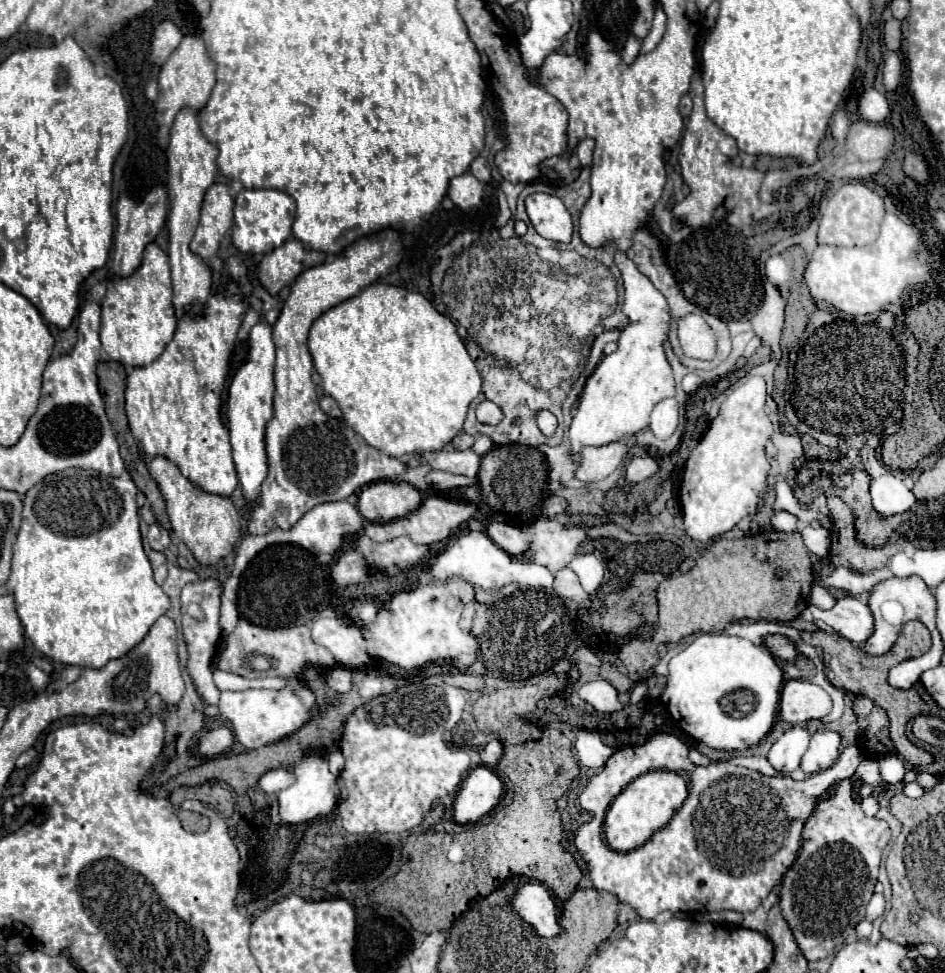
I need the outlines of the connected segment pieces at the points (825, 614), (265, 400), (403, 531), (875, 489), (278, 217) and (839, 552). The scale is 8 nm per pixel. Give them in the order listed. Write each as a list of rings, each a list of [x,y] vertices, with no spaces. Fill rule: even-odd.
[[[840,597],[836,599],[836,605],[832,609],[818,609],[814,605],[808,605],[806,611],[802,613],[806,621],[824,621],[830,625],[836,633],[842,637],[862,643],[870,637],[874,623],[872,623],[872,613],[866,603],[854,599],[854,597]]]
[[[256,323],[248,337],[250,349],[246,363],[234,373],[228,387],[228,403],[226,403],[226,419],[230,429],[232,457],[236,463],[236,473],[244,489],[244,497],[254,501],[260,493],[260,485],[268,475],[266,447],[264,447],[264,429],[272,419],[272,397],[274,397],[274,341],[272,327],[268,323]]]
[[[426,491],[424,499],[422,499],[422,505],[414,513],[410,513],[410,515],[406,515],[402,519],[386,521],[386,523],[370,523],[370,521],[366,521],[364,533],[374,541],[388,541],[388,539],[394,539],[398,535],[408,535],[418,543],[428,543],[430,545],[430,543],[436,543],[436,541],[444,541],[448,537],[452,525],[458,527],[462,523],[462,519],[464,519],[464,517],[460,517],[462,509],[464,509],[462,503],[456,503],[456,501],[450,503],[448,499]],[[450,513],[452,513],[452,523],[450,523]]]
[[[888,471],[882,477],[876,477],[870,483],[870,495],[872,495],[874,509],[882,515],[904,513],[916,503],[914,493],[902,481],[902,475],[894,471]]]
[[[244,189],[236,197],[234,205],[234,227],[232,227],[232,241],[234,247],[242,253],[268,253],[280,247],[286,239],[292,237],[292,223],[294,223],[294,199],[288,193],[278,189]]]
[[[834,529],[834,537],[832,537],[832,547],[830,547],[830,561],[832,565],[844,565],[856,571],[870,571],[870,569],[878,569],[882,565],[886,565],[886,561],[890,559],[890,551],[888,547],[866,547],[858,541],[856,533],[852,529],[844,529],[838,533],[836,537],[836,529]]]

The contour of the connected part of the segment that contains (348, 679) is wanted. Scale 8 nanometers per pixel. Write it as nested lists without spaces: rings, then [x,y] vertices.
[[[341,667],[329,670],[324,675],[327,686],[339,693],[346,693],[352,688],[352,674],[348,669]]]

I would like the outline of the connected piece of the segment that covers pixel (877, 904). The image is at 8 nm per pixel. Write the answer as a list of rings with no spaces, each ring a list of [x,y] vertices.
[[[874,893],[874,897],[870,899],[870,903],[866,905],[866,919],[874,921],[880,915],[884,915],[884,897],[880,893]]]

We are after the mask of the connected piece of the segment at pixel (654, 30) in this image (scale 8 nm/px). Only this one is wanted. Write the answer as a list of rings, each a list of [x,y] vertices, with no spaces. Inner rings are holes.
[[[660,7],[655,10],[654,19],[652,21],[652,26],[650,33],[644,37],[642,41],[642,53],[648,53],[652,51],[664,37],[664,31],[666,31],[667,17]]]

